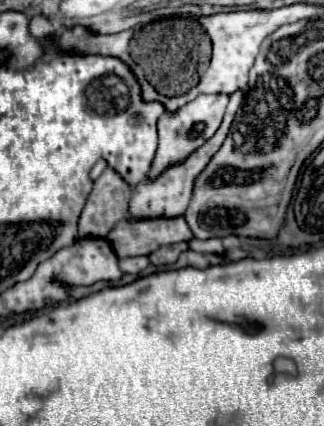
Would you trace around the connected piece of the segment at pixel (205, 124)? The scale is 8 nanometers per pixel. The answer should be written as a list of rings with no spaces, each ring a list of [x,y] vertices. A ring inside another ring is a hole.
[[[211,94],[211,96],[199,96],[193,102],[185,104],[183,108],[169,112],[165,110],[157,122],[157,130],[159,130],[159,148],[149,172],[149,180],[155,180],[157,176],[161,176],[167,168],[177,166],[181,162],[185,162],[195,150],[199,150],[219,128],[225,108],[227,108],[229,96],[223,94]]]

